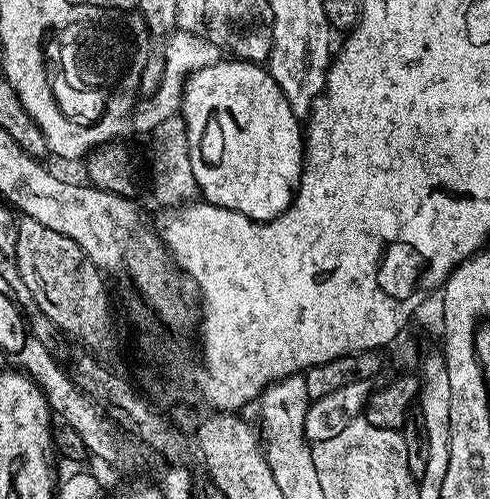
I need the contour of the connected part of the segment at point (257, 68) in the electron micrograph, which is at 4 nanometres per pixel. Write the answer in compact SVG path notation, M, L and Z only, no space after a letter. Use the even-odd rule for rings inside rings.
M224 57L216 64L198 69L196 72L187 76L184 81L184 93L181 97L179 114L184 118L186 137L189 139L190 164L194 171L194 181L197 182L197 192L202 196L203 202L213 203L222 209L237 211L259 223L270 222L270 220L278 217L287 207L292 205L292 199L296 196L296 188L300 186L300 173L304 169L305 136L302 134L301 120L290 109L290 105L286 101L282 89L278 89L278 85L274 81L272 74L261 66L261 64Z

